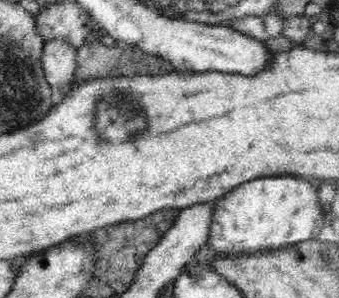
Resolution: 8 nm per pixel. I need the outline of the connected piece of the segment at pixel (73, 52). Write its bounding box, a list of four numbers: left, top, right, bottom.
[41,39,78,87]

